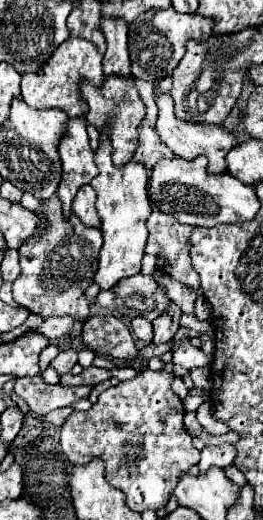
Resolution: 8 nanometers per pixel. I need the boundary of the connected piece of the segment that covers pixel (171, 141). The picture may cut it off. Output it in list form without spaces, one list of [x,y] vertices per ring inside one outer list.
[[[158,95],[156,97],[156,105],[160,109],[158,113],[158,133],[162,137],[162,141],[176,153],[176,157],[182,157],[186,161],[194,161],[196,157],[206,157],[208,159],[208,173],[216,175],[216,173],[224,173],[228,171],[228,163],[226,163],[226,153],[234,147],[238,147],[238,141],[234,139],[234,135],[230,131],[226,131],[220,125],[192,125],[186,121],[180,121],[174,115],[174,103],[170,101],[170,95]]]

